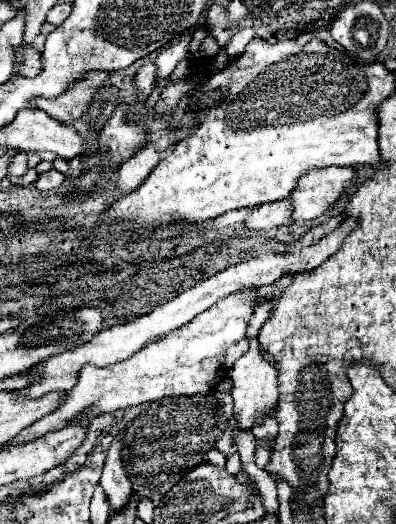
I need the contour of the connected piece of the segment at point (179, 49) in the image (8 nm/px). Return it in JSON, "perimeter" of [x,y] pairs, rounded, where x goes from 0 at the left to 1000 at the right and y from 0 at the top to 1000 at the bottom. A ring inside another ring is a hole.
{"perimeter":[[[457,76],[452,84],[437,84],[437,88],[417,92],[417,95],[396,107],[396,115],[391,115],[391,122],[396,122],[396,153],[402,153],[402,149],[427,149],[432,137],[442,134],[442,126],[447,126],[467,107],[472,107],[472,76]]]}

